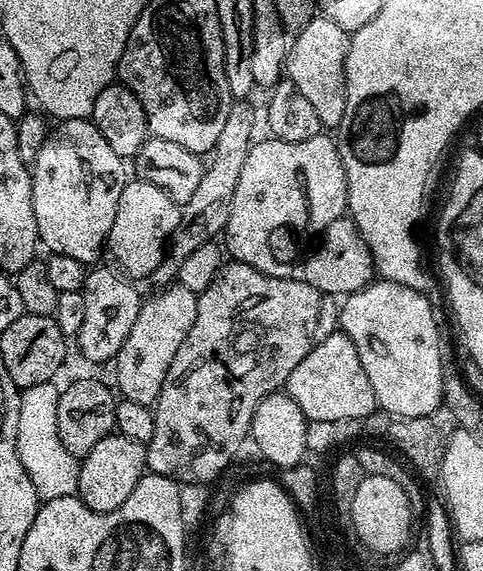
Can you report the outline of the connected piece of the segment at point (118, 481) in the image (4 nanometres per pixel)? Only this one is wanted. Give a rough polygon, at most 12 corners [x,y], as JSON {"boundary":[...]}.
{"boundary":[[105,436],[81,457],[78,499],[124,506],[147,471],[146,445]]}

